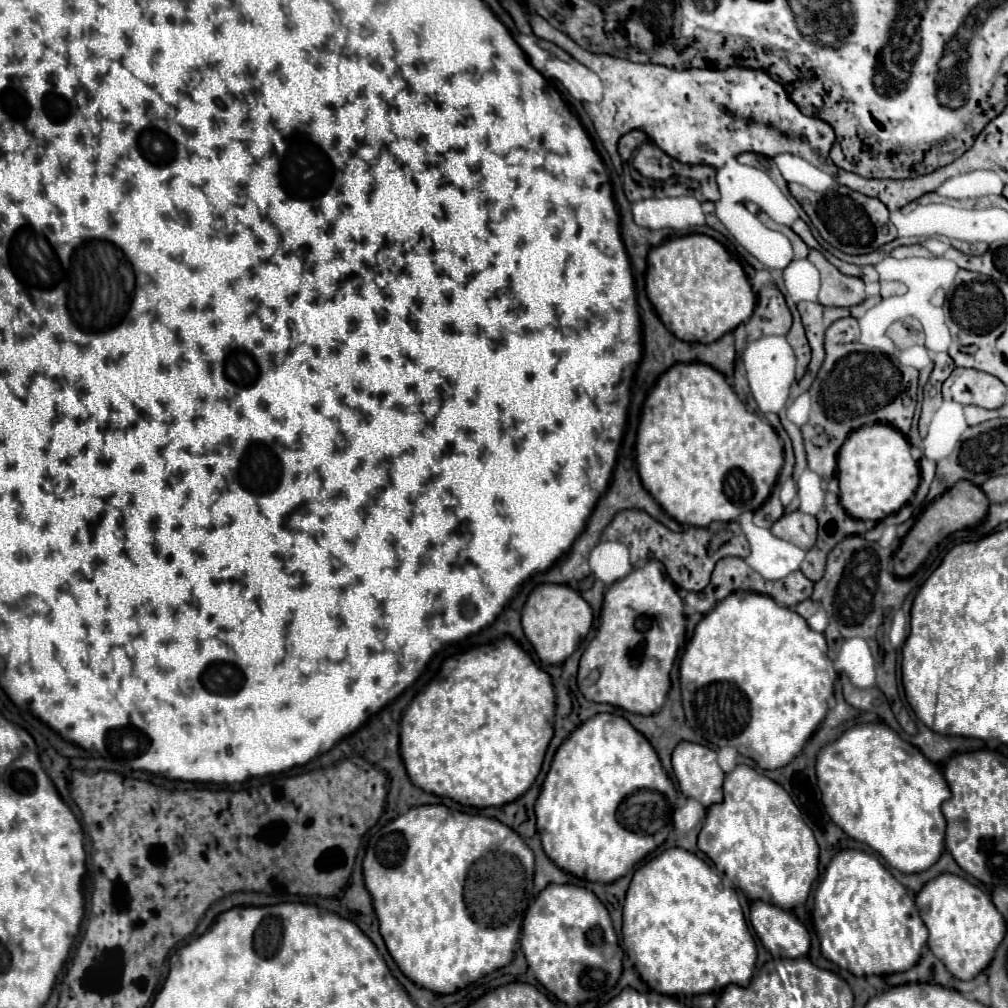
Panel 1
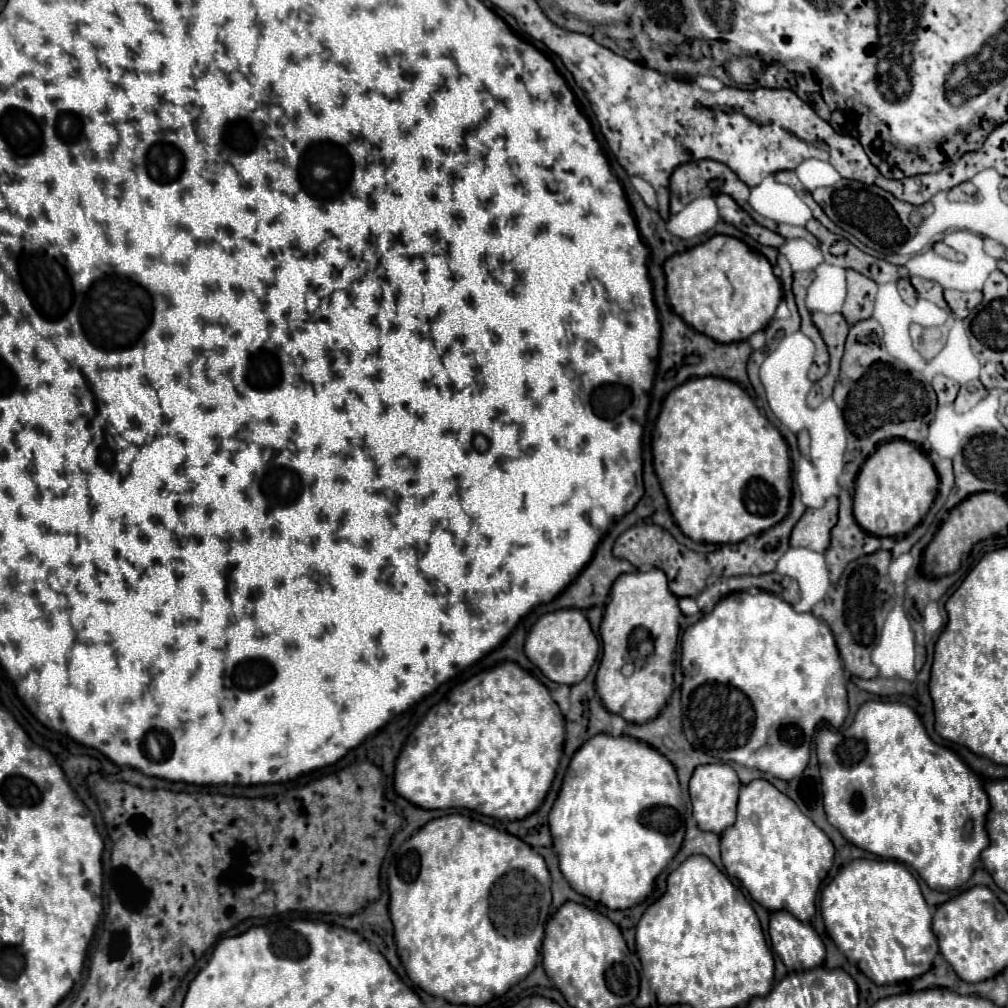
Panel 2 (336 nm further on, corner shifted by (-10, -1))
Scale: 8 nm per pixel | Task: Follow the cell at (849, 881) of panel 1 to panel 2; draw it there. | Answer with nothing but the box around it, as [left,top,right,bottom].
[821,859,939,985]

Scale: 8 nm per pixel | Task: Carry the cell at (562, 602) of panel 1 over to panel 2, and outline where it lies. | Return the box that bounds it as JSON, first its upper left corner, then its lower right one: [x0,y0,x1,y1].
[525,609,599,685]

